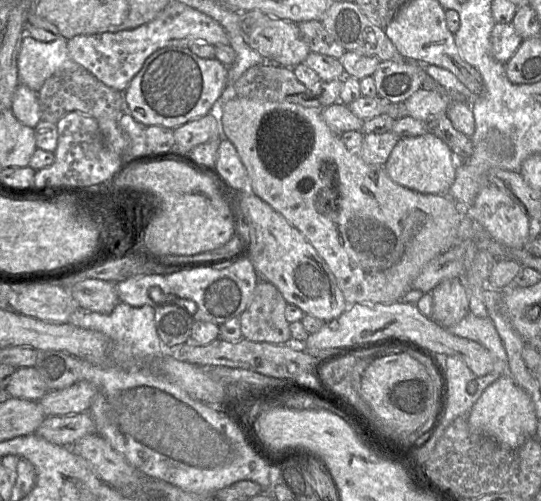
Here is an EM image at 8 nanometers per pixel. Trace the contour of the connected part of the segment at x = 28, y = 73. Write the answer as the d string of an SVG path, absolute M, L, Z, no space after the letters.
M29 35L22 38L17 57L18 81L35 92L38 92L43 83L58 71L74 71L82 67L74 62L68 54L67 40L59 37L51 42L41 42Z

